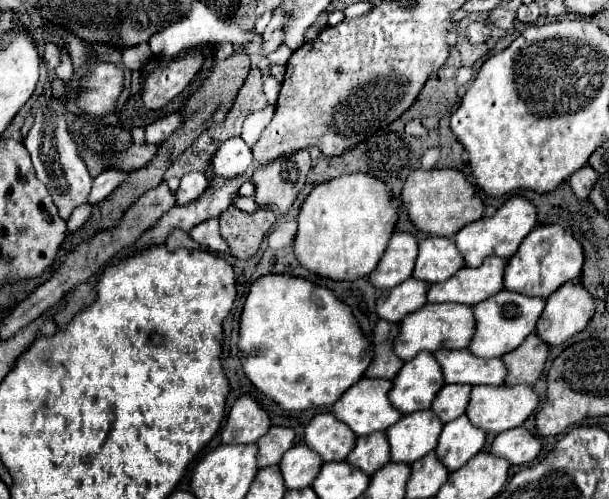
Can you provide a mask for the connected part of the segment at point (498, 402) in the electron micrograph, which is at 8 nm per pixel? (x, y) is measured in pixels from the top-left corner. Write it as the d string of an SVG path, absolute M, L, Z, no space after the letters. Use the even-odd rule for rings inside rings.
M475 385L471 391L469 407L465 413L473 421L475 427L481 427L483 431L497 435L499 431L519 427L537 409L537 405L539 405L539 395L533 391L533 387L527 387L527 385L515 385L515 387Z

